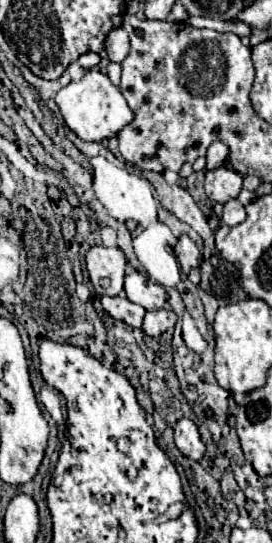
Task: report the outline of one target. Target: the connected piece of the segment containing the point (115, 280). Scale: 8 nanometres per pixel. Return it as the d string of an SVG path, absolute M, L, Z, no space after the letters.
M95 245L87 251L85 263L97 295L119 295L123 291L127 259L119 247Z

